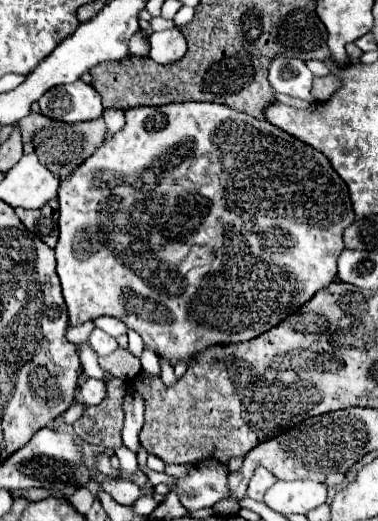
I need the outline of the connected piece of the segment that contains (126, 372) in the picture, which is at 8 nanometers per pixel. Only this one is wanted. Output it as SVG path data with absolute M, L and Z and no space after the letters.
M118 347L118 349L116 349L112 355L108 355L108 357L102 357L102 359L100 359L100 365L102 365L106 371L110 371L114 377L124 379L124 381L132 379L132 377L138 375L138 371L140 371L140 359L134 357L134 361L130 361L130 351L128 351L128 349L122 349L122 347Z

